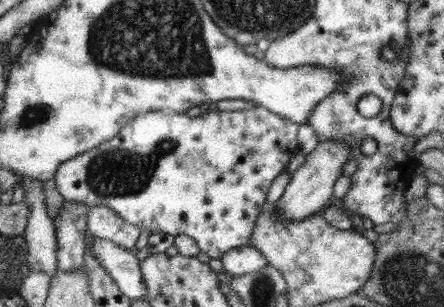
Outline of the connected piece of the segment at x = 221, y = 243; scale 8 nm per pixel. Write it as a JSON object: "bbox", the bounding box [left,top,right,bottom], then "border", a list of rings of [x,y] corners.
{"bbox":[52,105,299,259],"border":[[[254,105],[251,109],[242,109],[241,111],[219,111],[213,107],[213,109],[209,108],[206,114],[200,114],[193,118],[187,117],[187,114],[175,112],[165,115],[161,115],[159,112],[147,112],[129,120],[109,141],[104,141],[101,145],[62,163],[52,178],[55,179],[57,191],[67,201],[77,202],[88,208],[93,205],[105,205],[125,221],[140,227],[140,229],[147,229],[152,234],[167,233],[173,237],[179,234],[188,235],[196,241],[200,251],[207,253],[213,259],[220,259],[230,249],[251,245],[257,216],[267,207],[266,197],[271,183],[279,173],[286,169],[290,159],[299,151],[298,124],[261,106]]]}

